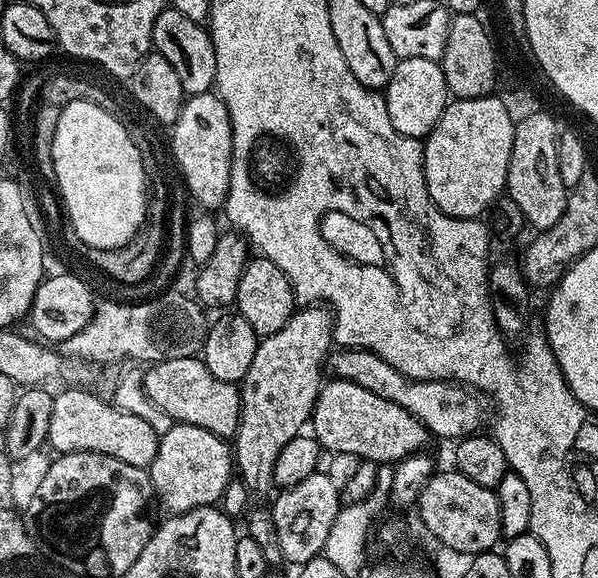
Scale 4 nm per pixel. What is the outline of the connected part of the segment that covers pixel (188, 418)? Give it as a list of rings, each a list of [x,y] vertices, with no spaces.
[[[202,357],[174,358],[148,365],[143,382],[149,400],[161,408],[161,412],[168,413],[176,423],[205,428],[218,438],[234,439],[239,427],[240,387],[233,382],[217,380]]]

